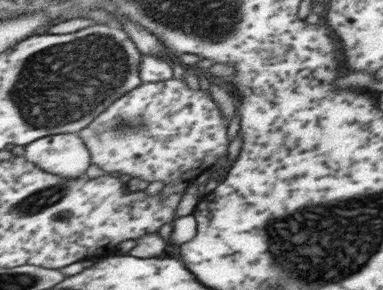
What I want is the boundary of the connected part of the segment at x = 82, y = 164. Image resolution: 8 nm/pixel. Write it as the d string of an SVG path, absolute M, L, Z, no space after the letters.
M79 132L45 136L24 147L24 156L41 170L65 178L79 178L91 166L91 152Z

